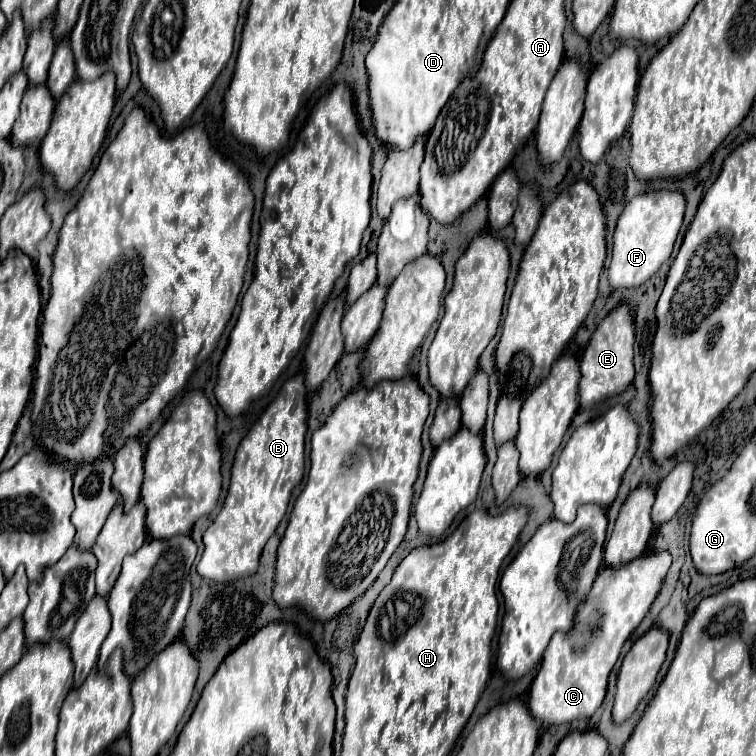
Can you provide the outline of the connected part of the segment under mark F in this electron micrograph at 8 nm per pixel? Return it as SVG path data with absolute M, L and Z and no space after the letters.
M649 191L633 197L619 215L613 257L609 265L609 281L613 289L633 289L643 285L669 259L685 213L685 197L681 191Z

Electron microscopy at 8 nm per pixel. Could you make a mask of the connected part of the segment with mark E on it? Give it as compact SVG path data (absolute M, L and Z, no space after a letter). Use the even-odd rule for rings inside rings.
M627 303L615 307L595 329L591 341L581 359L581 381L579 381L579 403L581 407L591 407L593 403L621 393L635 375L633 369L633 343L635 343L635 329L633 317Z

